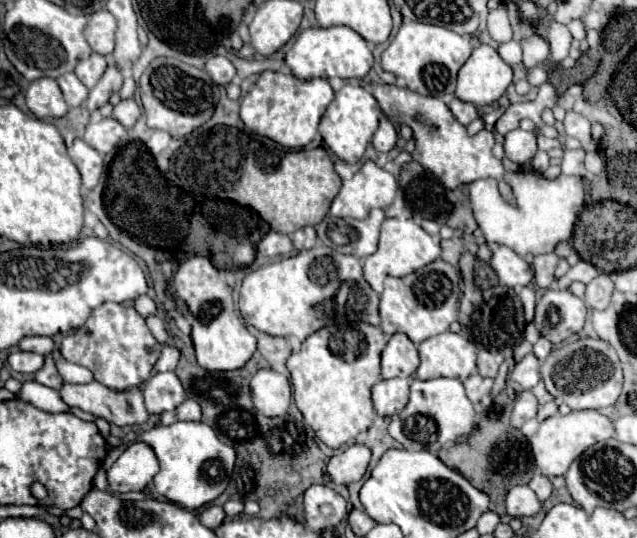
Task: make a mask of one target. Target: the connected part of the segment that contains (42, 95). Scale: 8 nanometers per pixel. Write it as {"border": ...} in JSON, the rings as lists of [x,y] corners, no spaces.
{"border":[[[39,78],[31,82],[25,100],[27,108],[37,118],[63,118],[69,112],[69,106],[59,90],[59,84],[53,78]]]}

